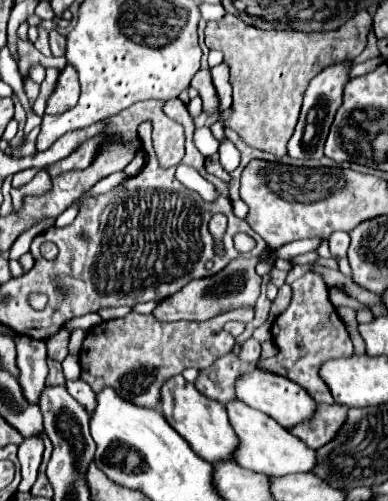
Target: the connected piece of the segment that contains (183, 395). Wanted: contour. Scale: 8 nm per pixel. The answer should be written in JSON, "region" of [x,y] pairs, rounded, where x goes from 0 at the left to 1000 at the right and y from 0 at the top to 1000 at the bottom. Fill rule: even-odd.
{"region":[[[469,749],[438,752],[412,776],[412,812],[438,852],[459,868],[469,868],[500,896],[500,904],[510,904],[521,916],[531,916],[536,924],[557,924],[567,916],[598,916],[598,900],[608,900],[608,868],[588,844],[577,808],[526,792],[500,772],[500,764],[485,764]]]}

